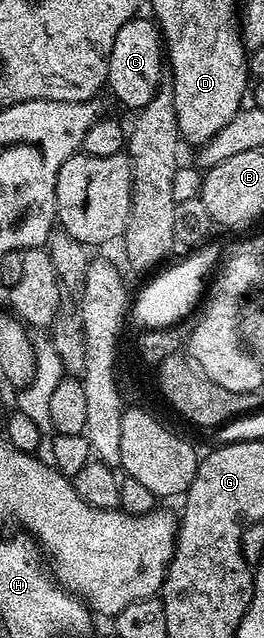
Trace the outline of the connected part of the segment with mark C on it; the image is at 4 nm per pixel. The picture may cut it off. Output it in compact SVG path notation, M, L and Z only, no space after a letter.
M136 16L121 24L121 32L113 40L113 52L109 56L107 73L108 91L115 93L115 98L131 112L137 112L159 91L159 83L165 78L165 43L158 25L150 17Z

